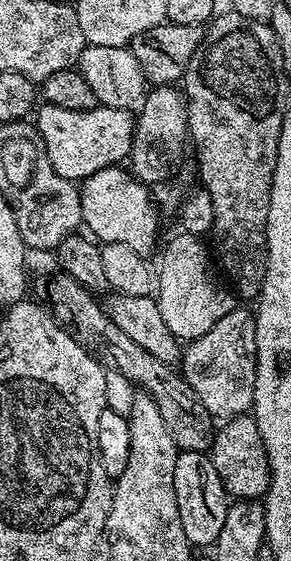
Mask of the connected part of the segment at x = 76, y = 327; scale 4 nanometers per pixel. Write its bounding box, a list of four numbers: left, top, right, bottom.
[48,273,216,452]

